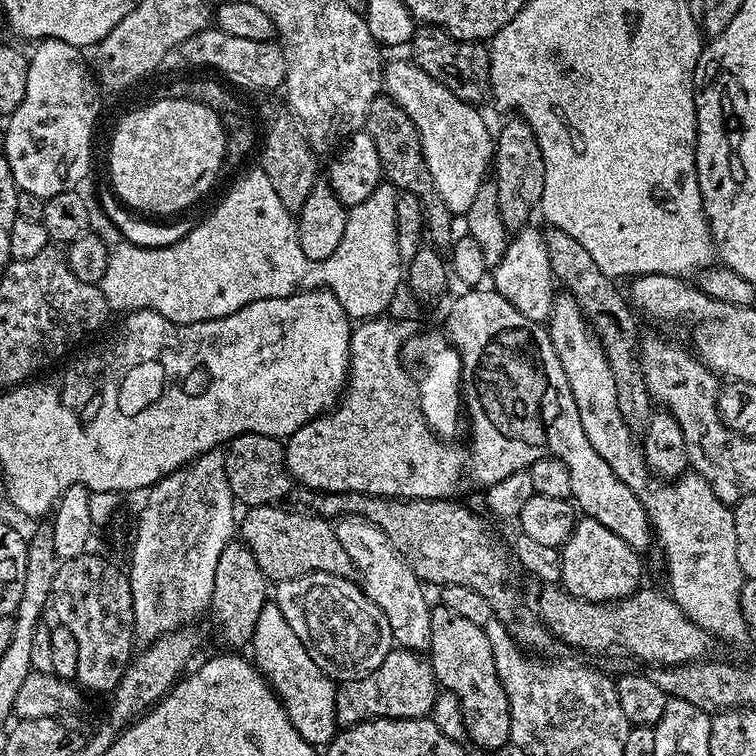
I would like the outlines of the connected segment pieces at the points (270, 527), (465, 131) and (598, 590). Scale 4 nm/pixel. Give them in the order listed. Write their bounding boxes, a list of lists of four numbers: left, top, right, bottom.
[[238,504,354,582],[382,59,494,214],[560,519,641,604]]

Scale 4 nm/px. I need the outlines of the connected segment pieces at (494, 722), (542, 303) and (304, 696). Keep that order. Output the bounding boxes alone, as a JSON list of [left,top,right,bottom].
[[427,603,510,750],[490,226,558,322],[250,602,338,746]]

